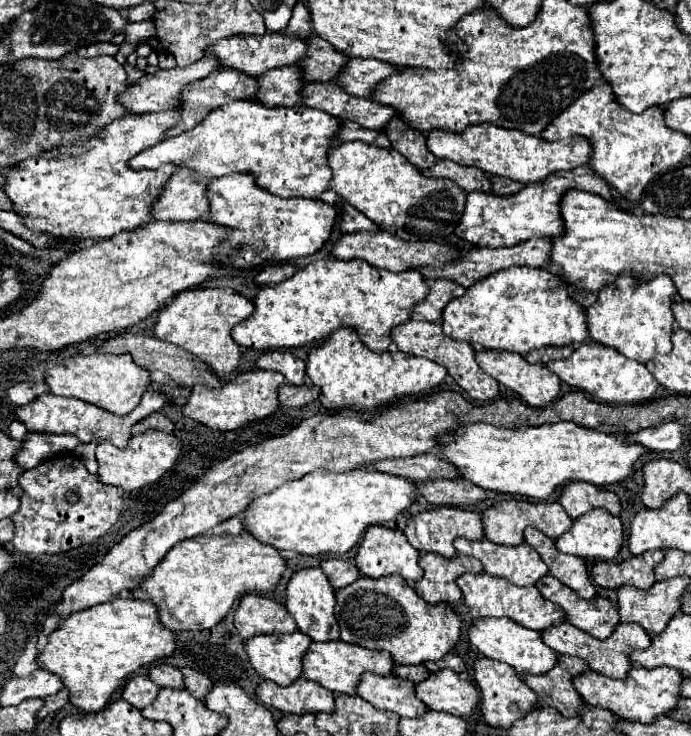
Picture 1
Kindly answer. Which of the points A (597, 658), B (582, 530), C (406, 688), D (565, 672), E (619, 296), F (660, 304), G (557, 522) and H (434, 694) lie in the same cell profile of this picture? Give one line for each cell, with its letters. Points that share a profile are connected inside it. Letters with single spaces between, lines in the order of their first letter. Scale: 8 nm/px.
A
B
C
D
E F
G
H

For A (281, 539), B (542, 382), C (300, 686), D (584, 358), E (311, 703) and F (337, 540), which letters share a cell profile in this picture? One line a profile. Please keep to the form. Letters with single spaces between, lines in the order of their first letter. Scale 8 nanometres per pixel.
A F
B
C E
D

